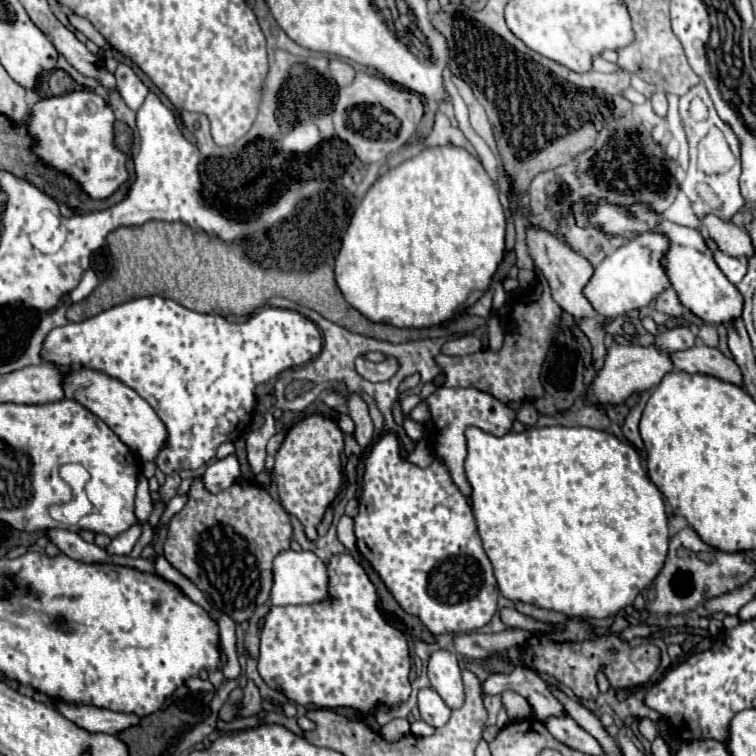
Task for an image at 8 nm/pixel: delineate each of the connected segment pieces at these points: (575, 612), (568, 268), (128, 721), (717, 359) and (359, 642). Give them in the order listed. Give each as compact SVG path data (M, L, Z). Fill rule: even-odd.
M478 427L466 429L468 439L468 457L466 457L466 477L472 485L472 509L474 519L478 525L478 535L482 539L484 551L494 565L494 577L498 581L500 593L510 601L524 601L530 605L538 605L542 609L558 611L566 617L580 617L580 619L606 619L622 611L624 607L632 605L638 593L642 593L662 571L662 565L668 555L668 519L662 493L658 487L650 483L646 471L642 469L640 455L632 443L616 439L612 433L590 429L590 427L544 427L544 429L526 429L524 433L508 433L504 437L494 437L484 433Z
M532 223L526 225L526 247L528 247L528 255L534 263L534 267L548 281L552 299L572 317L596 317L596 313L594 313L594 309L590 309L590 303L586 301L586 297L582 297L582 289L594 273L594 267L590 265L590 261L586 257L582 257L580 253L576 253L566 241L558 239L554 233L540 229Z
M56 701L56 709L82 727L88 733L108 733L116 735L118 731L136 725L140 719L136 715L126 715L126 713L116 713L110 709L94 707L94 705L76 705L76 703L66 703L66 701Z
M696 343L688 351L674 353L672 361L674 361L674 367L680 371L712 375L720 381L728 381L732 385L744 387L744 377L742 377L742 371L738 369L738 365L730 357L722 355L716 347Z
M340 553L340 555L334 555L328 563L326 563L326 569L328 569L328 577L330 577L330 595L324 599L324 601L318 601L318 603L312 603L312 605L290 605L290 607L270 607L270 611L264 615L264 627L260 631L260 657L258 657L258 671L262 675L262 679L276 691L284 693L288 701L292 703L298 703L298 705L316 705L316 707L322 707L322 709L336 709L336 707L352 707L360 713L370 713L372 709L376 707L384 707L384 709L396 709L400 707L402 703L408 701L410 697L410 647L408 647L408 641L404 637L404 633L396 627L392 627L390 623L386 623L386 619L382 617L382 611L380 611L380 597L376 593L376 587L372 585L372 581L368 579L366 571L362 569L362 565L358 561L354 561L354 557L350 553Z

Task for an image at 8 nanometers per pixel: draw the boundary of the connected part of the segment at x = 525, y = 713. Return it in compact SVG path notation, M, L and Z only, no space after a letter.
M506 691L506 693L502 693L502 703L508 711L510 721L520 721L520 719L530 717L530 703L522 695L518 695L514 691Z

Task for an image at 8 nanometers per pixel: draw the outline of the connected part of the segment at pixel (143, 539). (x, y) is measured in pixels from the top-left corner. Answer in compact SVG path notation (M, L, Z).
M146 522L143 525L142 535L140 536L140 539L138 539L136 545L134 546L132 552L130 553L130 556L132 558L140 557L143 548L152 540L152 536L153 528L150 526L149 522Z

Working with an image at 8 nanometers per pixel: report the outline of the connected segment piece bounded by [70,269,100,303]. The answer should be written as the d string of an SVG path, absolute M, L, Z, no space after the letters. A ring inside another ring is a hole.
M92 269L84 271L84 275L82 275L82 279L80 279L80 283L78 283L78 287L70 291L70 299L72 299L74 303L82 301L84 297L88 297L88 295L98 287L98 281L100 281L100 279L98 279L98 275L96 275Z

